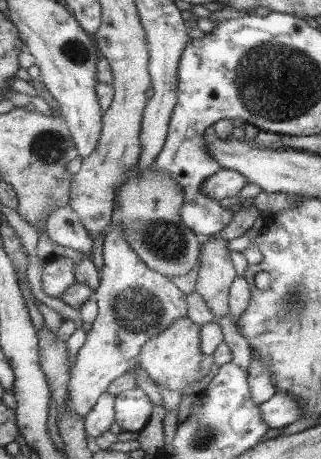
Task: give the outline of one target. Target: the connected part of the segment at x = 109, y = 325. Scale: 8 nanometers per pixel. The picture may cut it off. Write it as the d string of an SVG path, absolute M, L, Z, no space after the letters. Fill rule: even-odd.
M112 227L106 233L103 260L105 264L101 270L100 285L94 292L98 316L91 323L86 341L69 368L68 405L83 418L99 397L108 392L109 385L115 379L138 364L141 347L148 340L155 338L179 318L188 317L187 295L167 277L150 270L137 257L127 238L123 237L121 227Z

